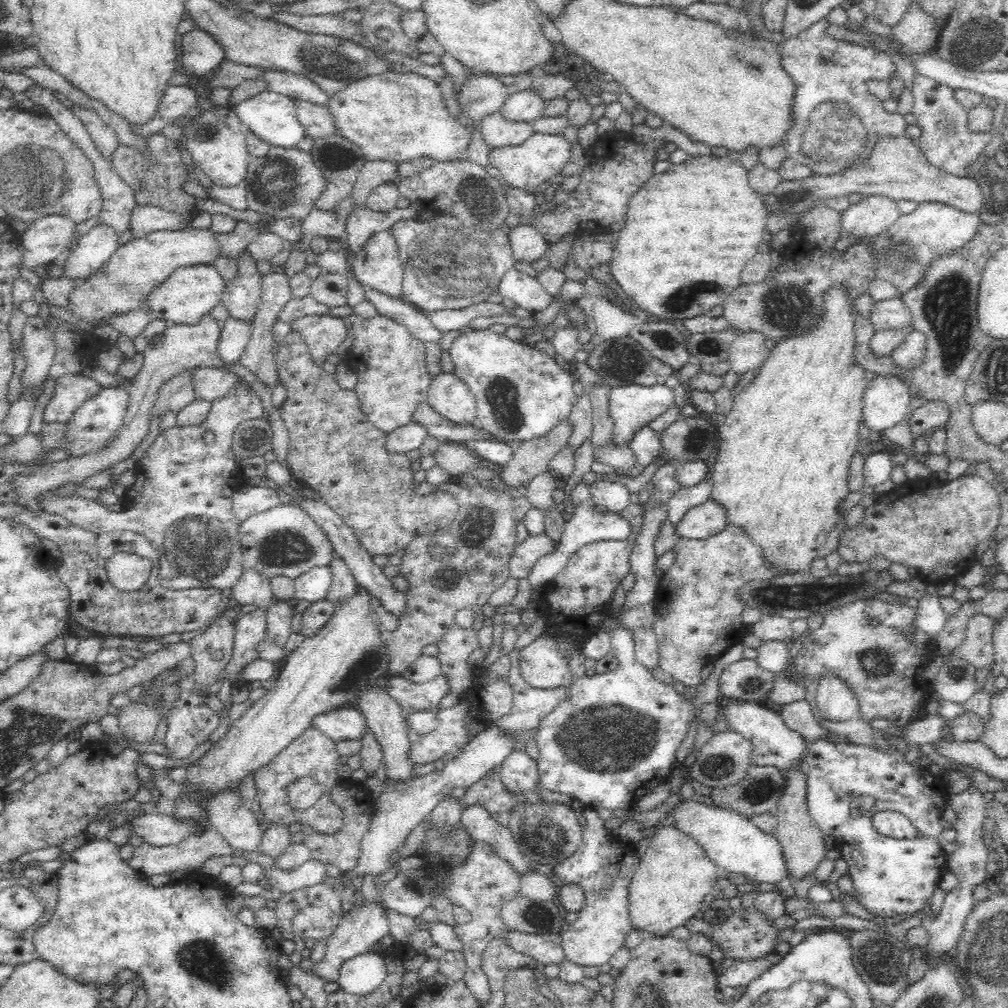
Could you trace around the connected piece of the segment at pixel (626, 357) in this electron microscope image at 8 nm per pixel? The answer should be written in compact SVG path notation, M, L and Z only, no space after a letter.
M628 335L600 342L595 349L589 352L586 363L593 372L600 375L604 384L610 389L616 388L616 386L630 386L630 384L640 384L641 386L663 384L673 372L671 366L652 357L648 350Z

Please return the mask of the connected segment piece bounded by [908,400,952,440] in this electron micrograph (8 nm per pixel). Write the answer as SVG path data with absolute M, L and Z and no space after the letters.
M936 400L928 402L922 408L914 410L909 416L913 439L921 437L926 430L946 425L952 416L950 406L946 402Z

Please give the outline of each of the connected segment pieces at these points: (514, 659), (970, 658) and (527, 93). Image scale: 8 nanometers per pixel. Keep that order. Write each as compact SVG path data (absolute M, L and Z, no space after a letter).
M518 648L509 652L511 669L508 679L513 688L513 703L511 711L495 724L513 736L537 728L543 718L567 699L569 691L569 686L539 689L528 685L519 668L520 654L521 650Z
M972 614L968 618L966 634L960 646L956 647L953 655L966 660L972 666L989 668L995 664L992 646L992 626L994 619L985 614Z
M527 89L510 94L501 106L501 113L511 120L531 123L544 115L546 100L535 90Z

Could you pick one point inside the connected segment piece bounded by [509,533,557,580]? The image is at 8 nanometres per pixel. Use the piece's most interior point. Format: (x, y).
(524, 556)

